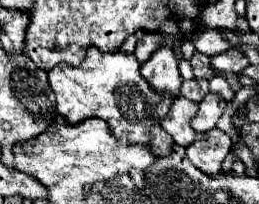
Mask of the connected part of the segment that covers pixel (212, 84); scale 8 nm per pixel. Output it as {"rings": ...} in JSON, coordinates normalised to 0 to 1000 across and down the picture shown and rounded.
{"rings":[[[822,368],[807,387],[807,456],[846,466],[869,505],[892,505],[900,475],[907,475],[907,446],[884,426],[884,407],[876,407],[876,387],[861,368]]]}

